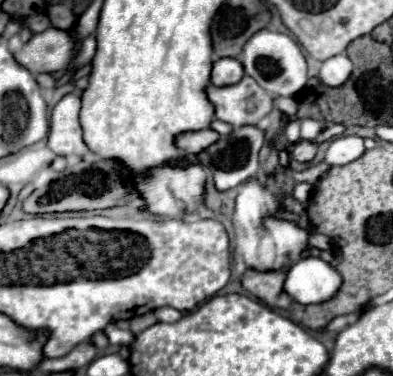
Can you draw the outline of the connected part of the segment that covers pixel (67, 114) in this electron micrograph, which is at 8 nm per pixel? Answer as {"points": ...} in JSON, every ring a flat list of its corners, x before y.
{"points":[[76,93,64,95,52,111,48,147,60,157,68,157,68,155,84,157,90,153,90,149,82,139,78,111,80,111,80,95]]}

